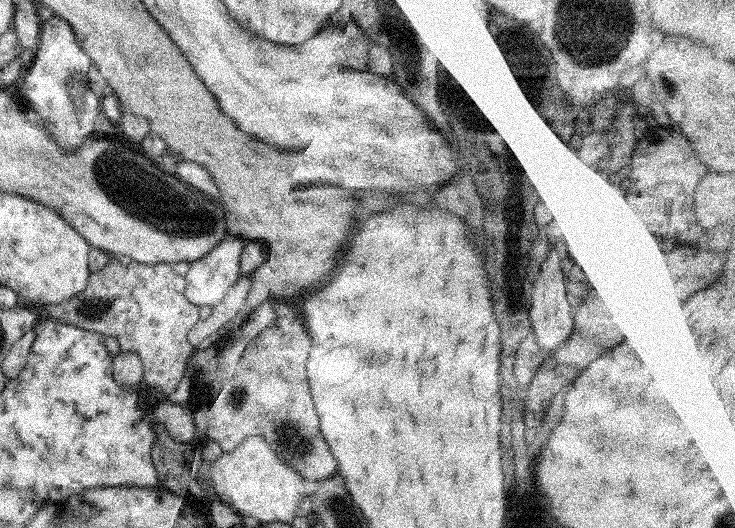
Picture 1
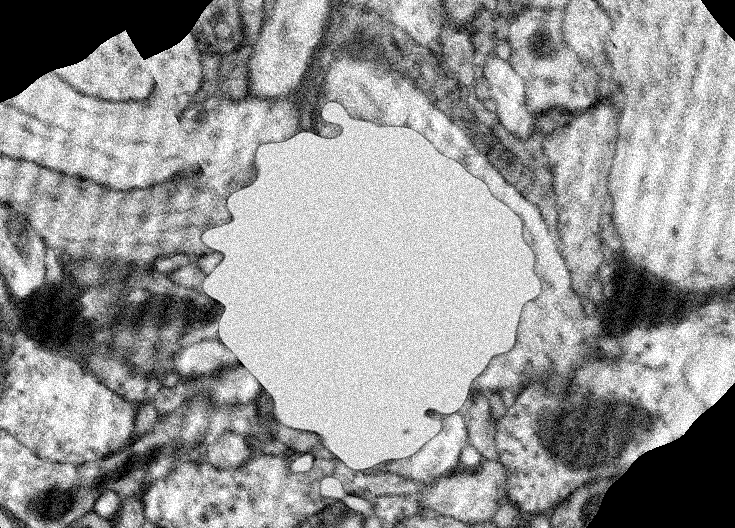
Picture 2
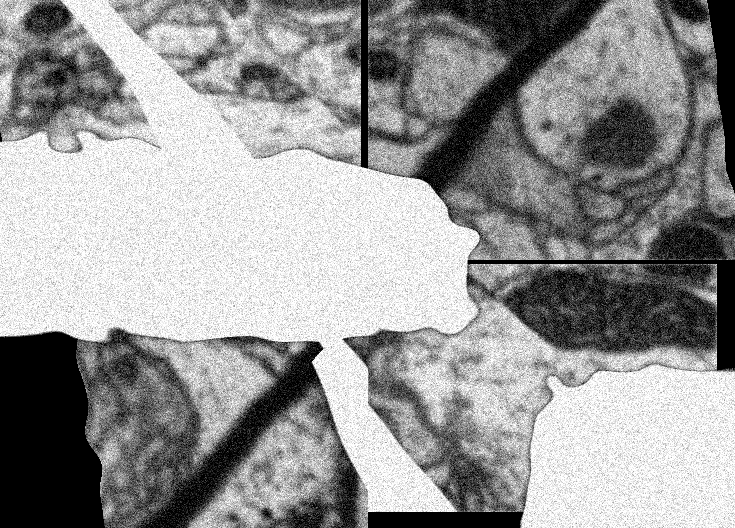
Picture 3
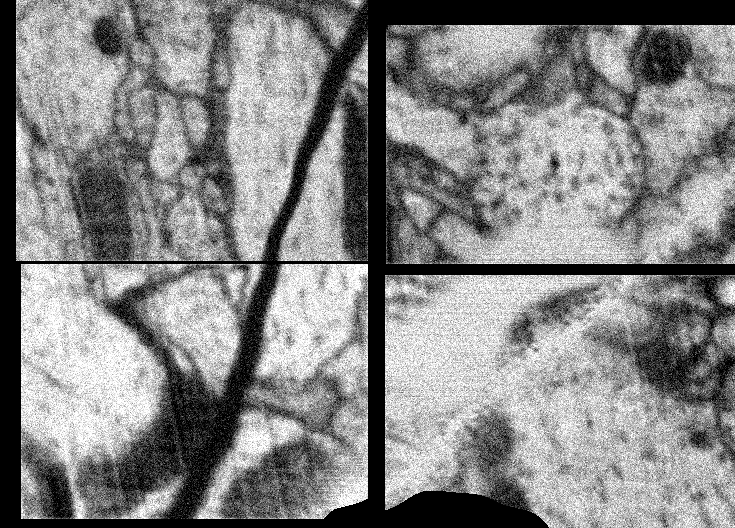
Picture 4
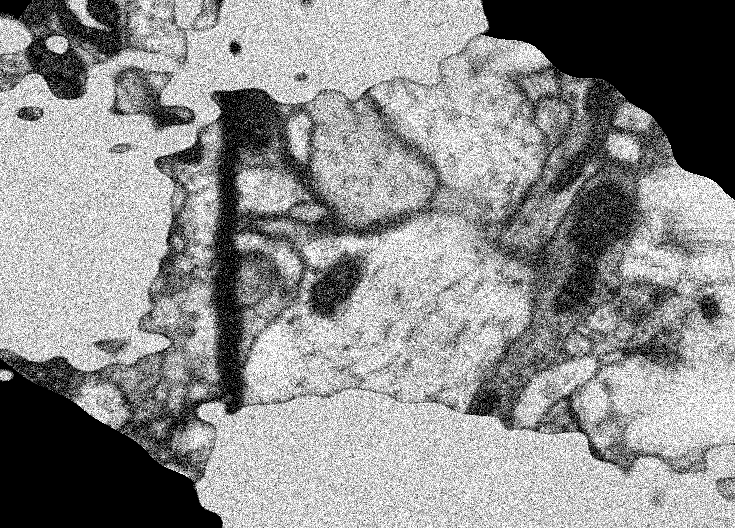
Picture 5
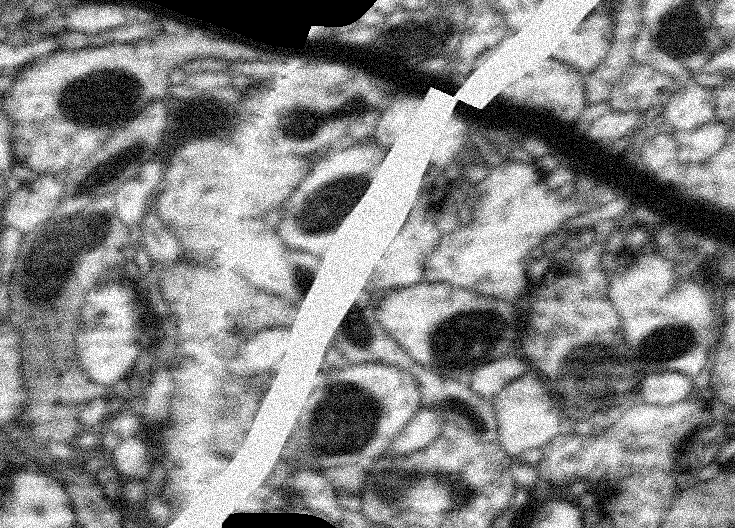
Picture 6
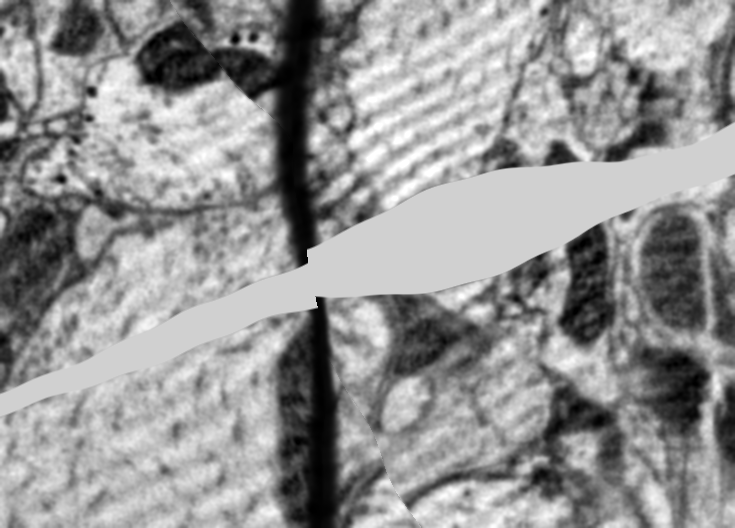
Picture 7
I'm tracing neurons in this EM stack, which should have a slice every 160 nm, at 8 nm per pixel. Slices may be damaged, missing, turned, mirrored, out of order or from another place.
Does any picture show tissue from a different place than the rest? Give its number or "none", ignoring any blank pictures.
6

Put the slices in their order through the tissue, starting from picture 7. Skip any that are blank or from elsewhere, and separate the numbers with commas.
7, 3, 4, 2, 5, 1

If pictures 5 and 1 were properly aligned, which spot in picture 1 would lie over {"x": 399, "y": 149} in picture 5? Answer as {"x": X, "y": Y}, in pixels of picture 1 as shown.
{"x": 283, "y": 143}

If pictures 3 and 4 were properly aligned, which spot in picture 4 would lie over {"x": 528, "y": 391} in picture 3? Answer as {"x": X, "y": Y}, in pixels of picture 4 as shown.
{"x": 594, "y": 414}

